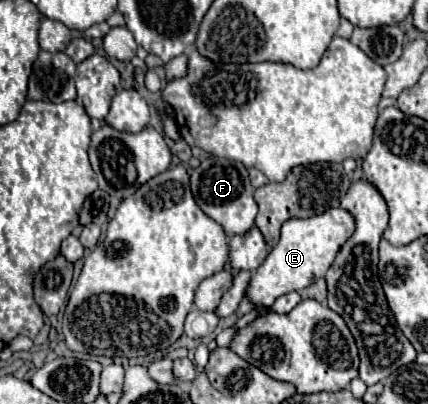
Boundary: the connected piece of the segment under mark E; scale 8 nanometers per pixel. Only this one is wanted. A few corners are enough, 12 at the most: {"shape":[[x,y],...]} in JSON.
{"shape":[[330,208],[282,224],[248,296],[272,306],[324,278],[354,216]]}

